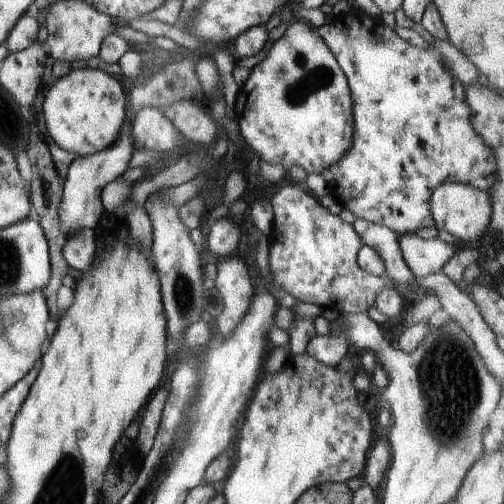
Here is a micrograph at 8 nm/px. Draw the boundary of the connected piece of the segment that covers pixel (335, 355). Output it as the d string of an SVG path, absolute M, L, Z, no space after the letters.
M315 335L307 344L306 352L317 361L336 366L347 354L347 338L344 336Z

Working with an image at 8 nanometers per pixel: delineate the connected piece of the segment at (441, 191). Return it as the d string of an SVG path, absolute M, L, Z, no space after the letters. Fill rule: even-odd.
M445 182L437 186L431 194L430 208L437 230L444 230L455 236L459 246L482 236L491 221L490 194L469 184Z

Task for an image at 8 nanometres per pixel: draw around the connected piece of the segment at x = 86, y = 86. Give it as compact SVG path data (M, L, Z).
M71 68L68 74L57 78L57 81L48 90L44 100L44 118L47 130L52 140L62 150L74 153L77 156L88 156L100 153L104 149L111 148L117 141L122 123L126 120L128 104L120 81L104 71L94 69L84 70Z

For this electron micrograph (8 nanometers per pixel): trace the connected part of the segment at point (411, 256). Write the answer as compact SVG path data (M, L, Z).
M416 233L399 236L399 245L406 266L418 279L440 272L459 247L438 238L424 239Z

